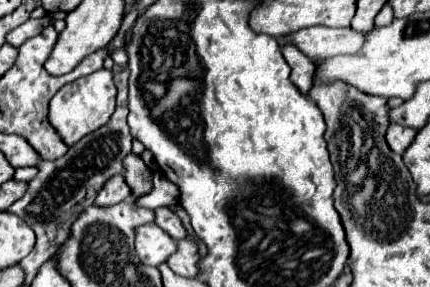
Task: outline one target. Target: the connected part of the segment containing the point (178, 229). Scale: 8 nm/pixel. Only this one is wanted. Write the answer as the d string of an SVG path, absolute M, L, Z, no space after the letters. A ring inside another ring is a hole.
M170 208L156 210L156 226L160 226L174 242L180 242L186 236L186 230L184 230L180 218Z

